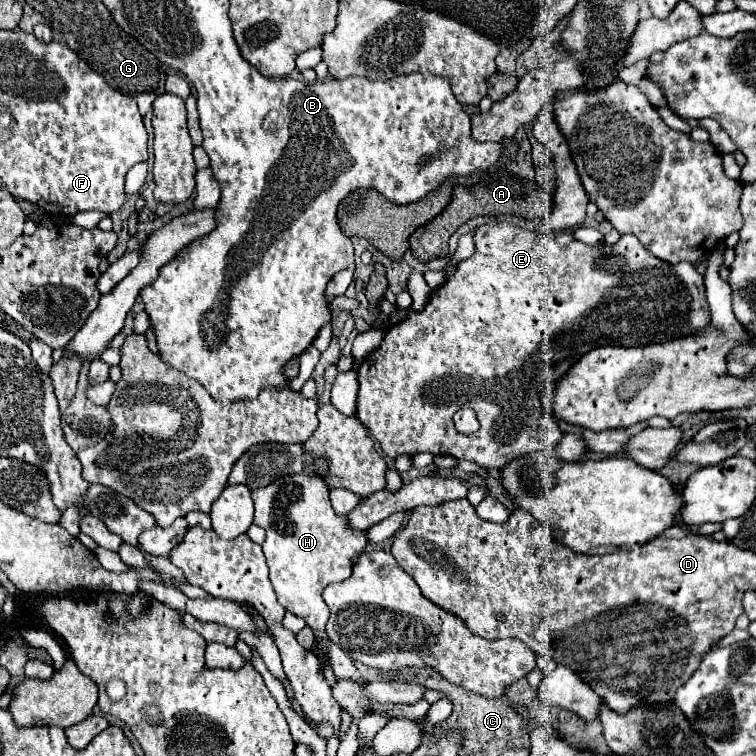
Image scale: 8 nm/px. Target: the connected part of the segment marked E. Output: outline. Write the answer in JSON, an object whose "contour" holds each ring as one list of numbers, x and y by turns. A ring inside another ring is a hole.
{"contour":[[489,223,475,229,475,253,461,261,457,267,457,273,447,279,439,289,433,291,429,303,423,307,423,311,409,315,399,325,393,325,387,329,383,343,377,351,373,351,367,359,363,359,359,367,359,399,357,399,357,417,363,421,363,425,369,429,369,433,379,441,381,449,389,457,397,457,399,453,405,453,413,457,415,453,427,451,433,455,451,455,457,459,475,461,483,469,503,469,513,459,537,453,537,451,551,451,563,437,557,419,549,409,545,409,543,397,545,391,551,391,561,377,591,349,595,347,647,347,657,343,667,343,673,339,693,337,707,329,711,323,711,313,705,297,705,285,703,275,699,275,693,267,693,263,679,263,671,265,665,261,659,261,655,255,647,253,647,249,639,243,637,237,623,235,615,245,585,245,581,241,573,241,567,247,561,247,555,243,553,237,547,237,543,233,533,233,527,229,513,227,509,223],[461,407,471,407,477,413,477,419,481,423,479,431,473,435,461,435,453,427,453,415]]}

